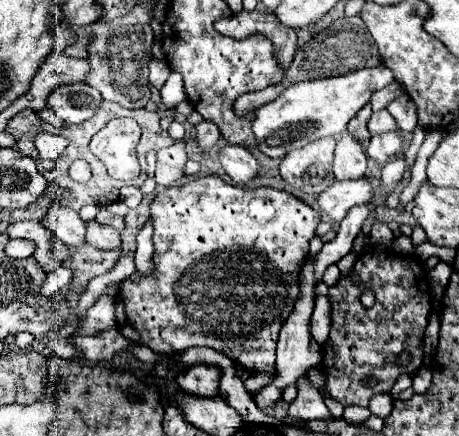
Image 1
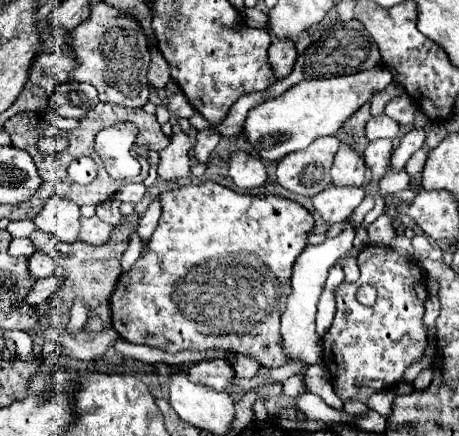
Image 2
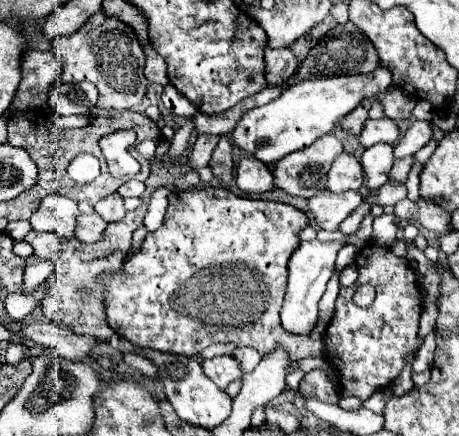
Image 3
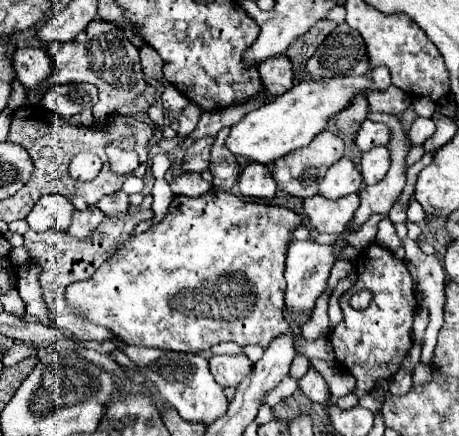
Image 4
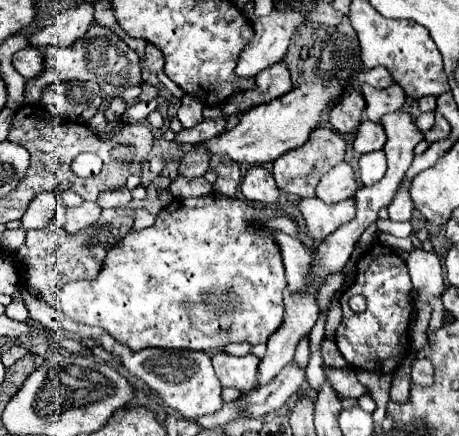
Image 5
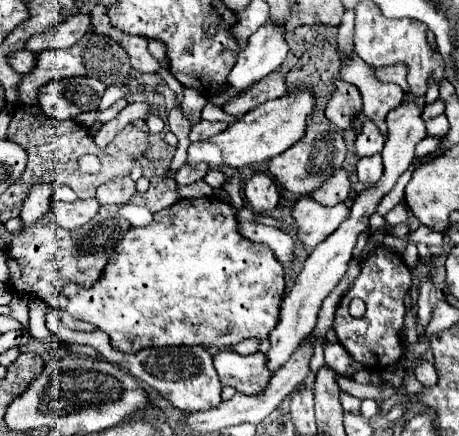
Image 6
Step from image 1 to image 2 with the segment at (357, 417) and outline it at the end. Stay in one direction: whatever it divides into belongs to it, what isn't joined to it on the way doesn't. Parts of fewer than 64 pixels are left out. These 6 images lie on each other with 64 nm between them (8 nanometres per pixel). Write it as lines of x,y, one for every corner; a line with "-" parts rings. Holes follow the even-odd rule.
348,400
344,402
344,412
348,412
350,416
364,416
368,412
368,406
358,400

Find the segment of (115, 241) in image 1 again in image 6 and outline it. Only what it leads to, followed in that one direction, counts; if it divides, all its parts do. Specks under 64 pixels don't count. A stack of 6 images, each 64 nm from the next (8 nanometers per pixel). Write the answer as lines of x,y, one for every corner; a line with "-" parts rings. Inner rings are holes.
96,198
76,200
72,204
60,202
60,200
52,202
52,212
54,212
58,224
66,230
76,230
76,228
84,226
88,220
92,220
92,216
96,216
98,208
100,208
100,204

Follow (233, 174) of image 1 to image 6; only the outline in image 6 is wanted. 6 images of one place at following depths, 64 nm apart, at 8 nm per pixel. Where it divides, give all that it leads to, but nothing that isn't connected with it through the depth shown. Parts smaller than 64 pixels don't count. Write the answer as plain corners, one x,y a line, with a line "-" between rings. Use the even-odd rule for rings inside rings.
256,172
252,178
244,184
244,194
254,208
254,212
266,212
270,208
276,208
278,204
278,188
272,180
272,176
264,172

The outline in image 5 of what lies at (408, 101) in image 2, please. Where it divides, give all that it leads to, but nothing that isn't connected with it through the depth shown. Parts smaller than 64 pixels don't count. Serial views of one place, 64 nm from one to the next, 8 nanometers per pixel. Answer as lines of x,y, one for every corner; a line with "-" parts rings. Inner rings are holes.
358,84
358,88
366,100
366,118
372,122
378,122
378,118
382,114
402,110
406,104
406,94
396,84
384,88
384,90
372,88
368,84

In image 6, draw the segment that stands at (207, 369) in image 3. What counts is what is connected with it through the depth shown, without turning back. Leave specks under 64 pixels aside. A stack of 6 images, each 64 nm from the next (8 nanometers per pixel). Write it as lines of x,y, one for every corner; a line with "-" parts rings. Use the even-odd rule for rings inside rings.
220,350
214,354
214,368
222,386
232,386
244,394
262,392
270,378
270,372
266,370
266,356
260,352
240,356
232,350

